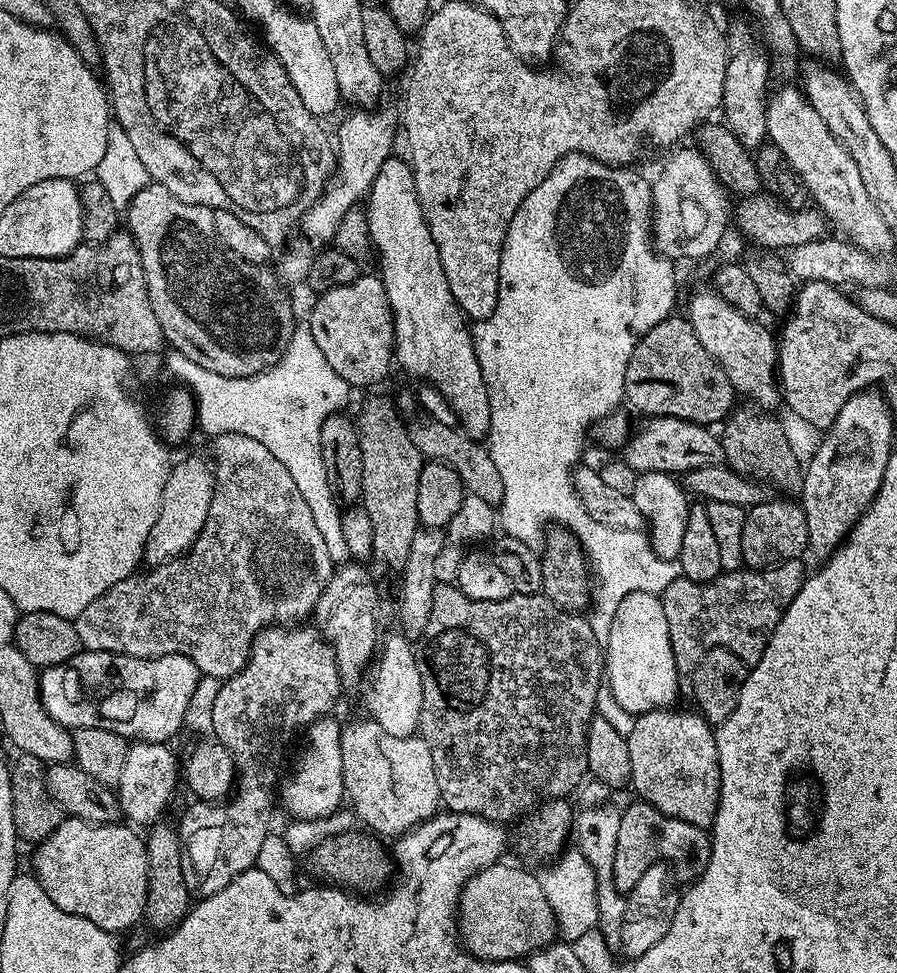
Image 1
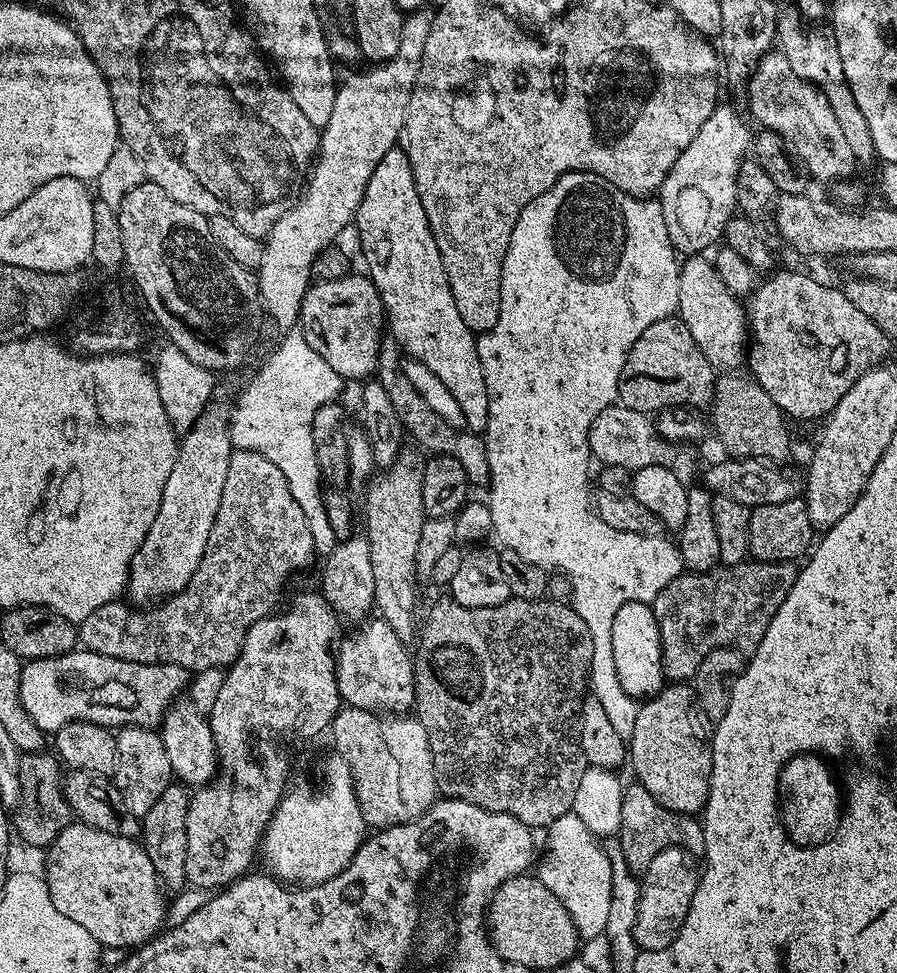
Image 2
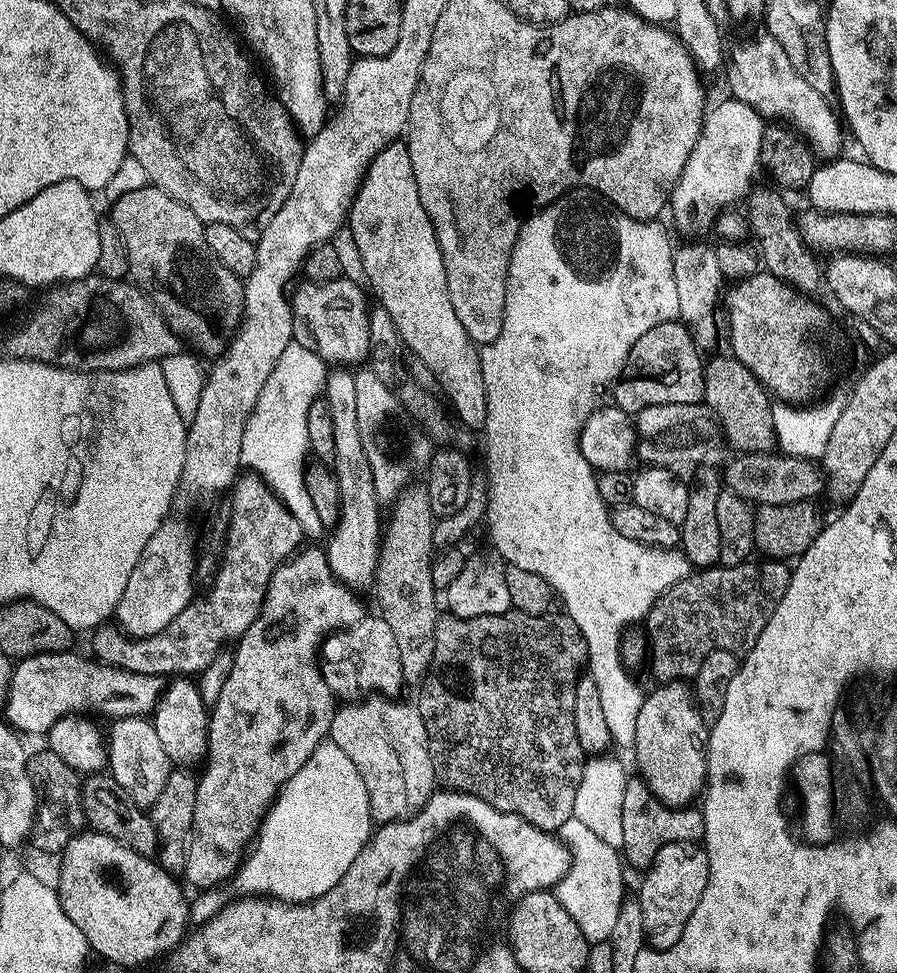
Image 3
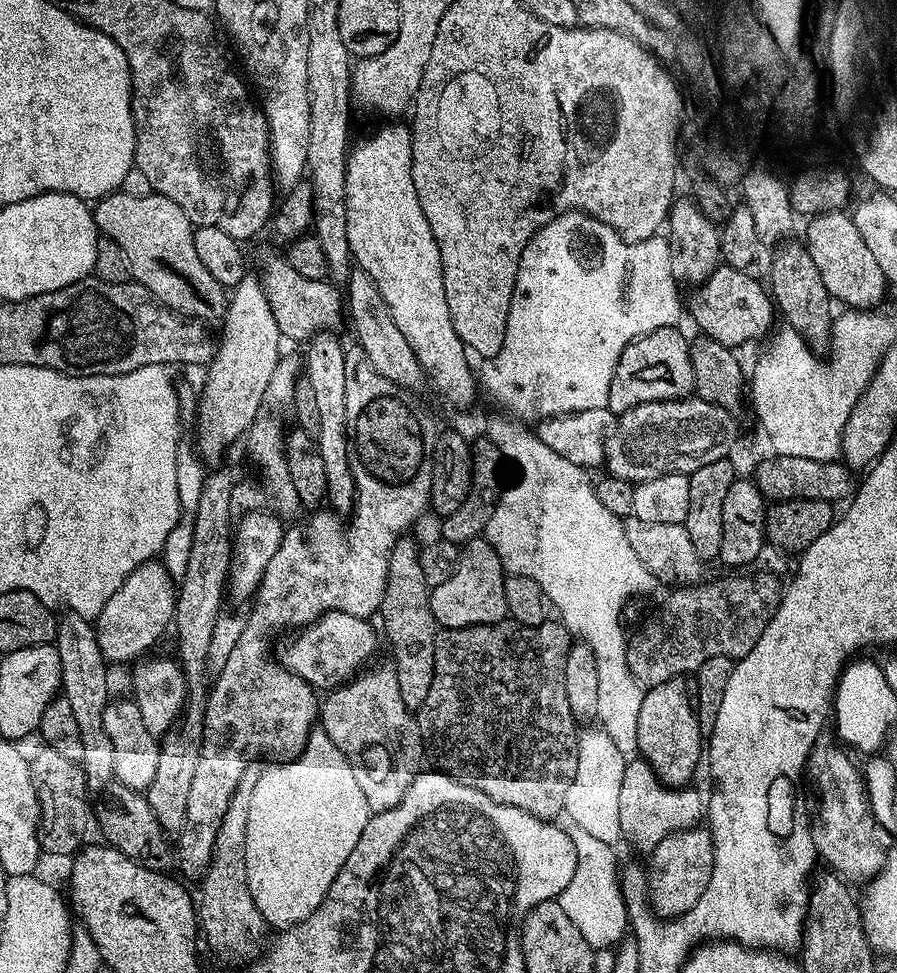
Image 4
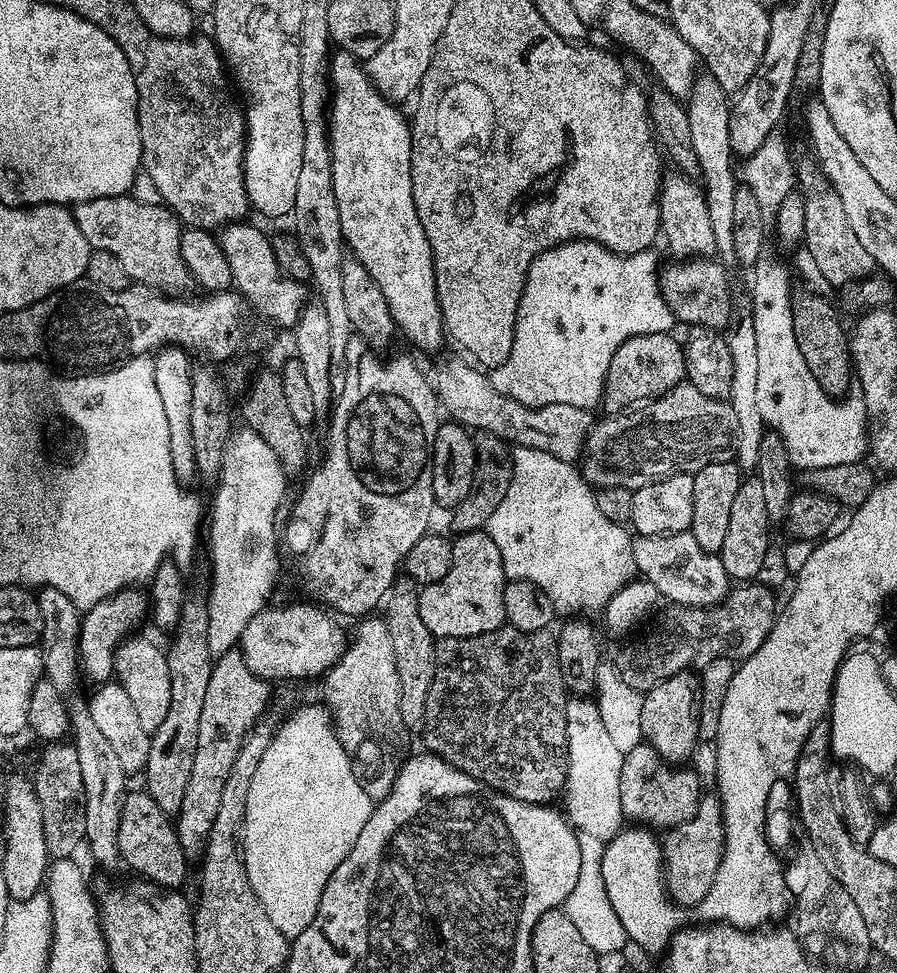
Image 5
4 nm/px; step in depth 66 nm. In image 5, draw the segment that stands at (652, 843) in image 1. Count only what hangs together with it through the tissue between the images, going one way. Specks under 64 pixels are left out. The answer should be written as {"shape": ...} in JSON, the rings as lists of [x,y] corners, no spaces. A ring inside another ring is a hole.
{"shape":[[[641,742],[624,753],[621,776],[621,810],[623,819],[649,829],[667,830],[694,818],[700,805],[700,776],[688,766],[670,764],[648,744]]]}

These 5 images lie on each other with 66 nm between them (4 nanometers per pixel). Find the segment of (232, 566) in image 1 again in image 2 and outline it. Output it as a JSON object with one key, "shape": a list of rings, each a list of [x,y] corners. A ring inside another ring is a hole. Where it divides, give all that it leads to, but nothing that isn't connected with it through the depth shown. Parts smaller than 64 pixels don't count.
{"shape":[[[233,451],[230,470],[226,470],[222,502],[206,542],[202,562],[198,570],[194,570],[184,591],[157,603],[151,610],[145,611],[148,612],[145,616],[140,613],[143,611],[120,598],[106,606],[98,606],[90,618],[78,625],[79,643],[83,651],[106,654],[106,658],[122,658],[126,662],[177,664],[193,673],[204,672],[207,668],[227,669],[238,658],[248,628],[277,611],[288,579],[295,572],[310,567],[312,559],[316,560],[317,556],[306,515],[294,500],[282,472],[258,453]]]}

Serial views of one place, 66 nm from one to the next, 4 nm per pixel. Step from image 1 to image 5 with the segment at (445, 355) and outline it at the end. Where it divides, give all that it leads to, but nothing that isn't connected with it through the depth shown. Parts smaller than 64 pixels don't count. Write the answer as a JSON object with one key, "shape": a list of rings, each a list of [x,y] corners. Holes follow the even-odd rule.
{"shape":[[[337,51],[330,60],[330,107],[328,110],[328,142],[332,145],[332,173],[334,174],[334,192],[338,202],[338,212],[342,222],[342,234],[347,251],[366,270],[370,270],[370,278],[378,282],[378,287],[382,289],[382,295],[386,298],[386,306],[390,306],[390,314],[394,318],[399,335],[405,336],[416,348],[421,348],[424,352],[436,352],[446,341],[446,329],[444,326],[444,314],[440,309],[439,290],[436,288],[436,266],[432,257],[430,242],[426,236],[426,230],[422,228],[422,222],[418,218],[418,210],[414,204],[414,194],[412,193],[412,175],[410,166],[412,165],[412,129],[407,115],[403,116],[399,112],[397,105],[391,100],[387,100],[368,77],[368,69],[355,56],[349,52]]]}

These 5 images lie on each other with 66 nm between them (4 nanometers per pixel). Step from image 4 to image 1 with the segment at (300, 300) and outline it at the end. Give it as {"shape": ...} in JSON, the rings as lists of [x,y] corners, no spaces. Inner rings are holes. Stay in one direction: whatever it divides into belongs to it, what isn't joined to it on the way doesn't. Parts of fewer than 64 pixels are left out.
{"shape":[[[362,274],[350,286],[334,286],[334,290],[326,290],[315,297],[316,305],[308,316],[313,328],[314,339],[322,350],[326,360],[351,385],[353,389],[368,388],[388,376],[388,371],[394,368],[394,322],[390,302],[386,298],[386,290],[382,286],[379,275]]]}

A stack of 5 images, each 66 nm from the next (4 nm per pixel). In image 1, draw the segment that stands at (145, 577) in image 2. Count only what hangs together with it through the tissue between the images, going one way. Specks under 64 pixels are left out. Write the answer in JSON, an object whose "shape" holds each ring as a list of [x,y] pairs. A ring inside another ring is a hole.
{"shape":[[[192,456],[181,464],[171,465],[166,486],[162,490],[158,518],[144,543],[142,560],[145,565],[169,564],[187,553],[210,514],[214,493],[216,493],[216,474],[209,461],[207,464],[202,457]]]}

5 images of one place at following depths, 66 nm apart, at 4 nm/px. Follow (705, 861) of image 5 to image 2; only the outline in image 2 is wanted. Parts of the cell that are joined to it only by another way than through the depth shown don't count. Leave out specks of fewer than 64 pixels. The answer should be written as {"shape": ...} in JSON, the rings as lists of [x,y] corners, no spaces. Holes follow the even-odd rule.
{"shape":[[[670,847],[662,850],[650,862],[648,871],[640,880],[640,901],[638,916],[634,922],[634,938],[636,945],[646,952],[657,952],[668,948],[670,942],[682,930],[682,922],[686,922],[686,914],[690,902],[694,902],[694,890],[700,881],[700,872],[694,865],[693,857],[684,849]]]}

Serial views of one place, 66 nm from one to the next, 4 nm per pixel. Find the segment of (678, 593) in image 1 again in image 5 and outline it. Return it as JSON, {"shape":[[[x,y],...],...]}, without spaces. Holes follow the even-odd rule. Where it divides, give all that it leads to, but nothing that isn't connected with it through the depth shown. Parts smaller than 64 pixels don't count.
{"shape":[[[741,583],[733,587],[720,603],[711,604],[708,608],[685,604],[672,604],[668,609],[665,607],[643,629],[645,632],[637,640],[630,641],[621,650],[615,667],[622,682],[643,694],[674,674],[705,668],[714,662],[714,658],[737,662],[747,660],[750,654],[758,650],[758,646],[762,646],[762,642],[766,642],[778,615],[775,594],[760,583]]]}

